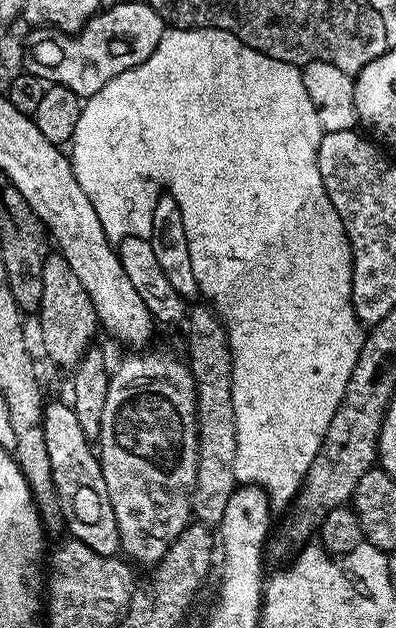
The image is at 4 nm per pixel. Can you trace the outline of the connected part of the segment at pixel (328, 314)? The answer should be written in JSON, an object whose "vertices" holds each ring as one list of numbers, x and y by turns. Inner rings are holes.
{"vertices":[[169,28,147,61,113,77,99,92,93,93,82,103,71,143,71,161,75,174,81,174,81,170,85,170,85,162,89,162,89,146,93,146,93,158,101,162,101,166,97,166,95,212,103,224,106,238,110,234,119,234,125,238,125,230,134,234,137,226,141,226,141,230,148,236,152,235,153,227,145,222,145,218,129,222,129,206,137,206,133,214,145,214,149,206,155,206,162,191,168,192,175,204,179,204,179,212,183,216,183,232,187,232,187,252,191,252,191,272,195,272,197,289,200,297,211,304,217,317,225,325,229,351,233,353,231,400,236,428,235,476,241,484,260,484,274,507,288,507,296,499,306,474,313,469,317,453,328,437,331,417,335,416,343,400,347,380,351,380,355,360,359,360,359,352,367,337,366,327,353,310,355,250,349,245,347,224,339,216,333,199,327,196,327,188,323,184,323,176,317,163,322,133,317,109,315,104,311,104,311,96,307,96,307,88,303,88,303,76,298,67,292,66,290,62,260,54,258,50,239,41,235,35,228,34,225,30],[249,457,257,458,257,466,245,470,245,458]]}

